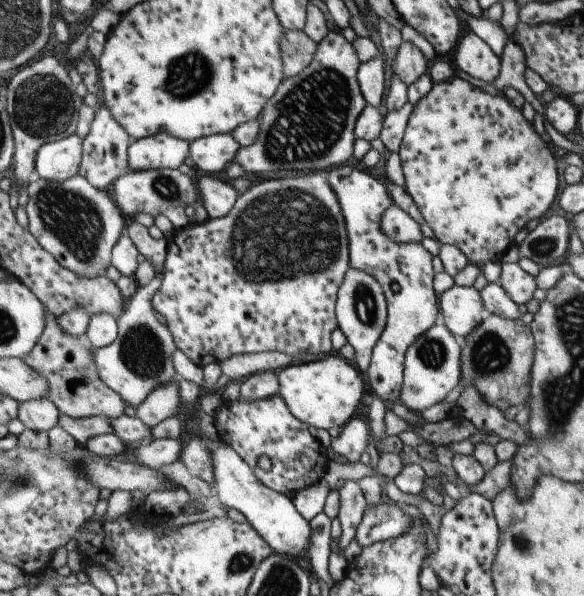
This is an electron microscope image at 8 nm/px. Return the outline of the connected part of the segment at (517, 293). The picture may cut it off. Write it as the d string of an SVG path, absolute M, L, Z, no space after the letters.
M508 263L502 265L502 273L500 275L499 284L504 288L505 292L517 302L517 304L525 304L533 299L535 294L535 276L527 274L517 263Z

